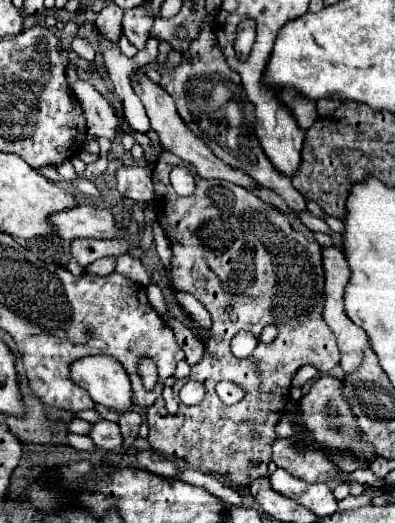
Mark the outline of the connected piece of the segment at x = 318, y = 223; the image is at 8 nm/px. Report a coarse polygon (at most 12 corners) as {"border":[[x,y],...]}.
{"border":[[308,210],[298,212],[302,220],[310,230],[328,234],[330,228],[322,218],[310,214]]}

